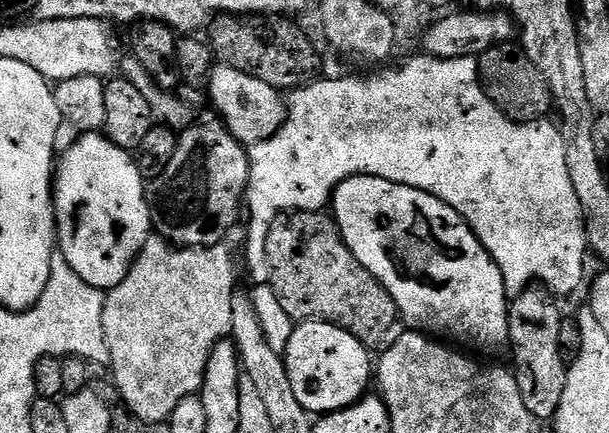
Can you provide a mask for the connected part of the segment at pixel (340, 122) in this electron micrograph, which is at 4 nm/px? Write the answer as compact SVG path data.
M417 54L417 55L418 55L418 56L414 56L414 57L412 57L412 58L411 58L411 60L410 60L410 61L408 61L408 62L407 62L407 64L406 64L406 65L404 65L404 66L403 66L403 68L398 68L398 69L394 69L394 68L386 68L386 67L383 67L383 68L382 68L382 69L381 69L381 70L378 70L378 71L382 71L382 70L383 70L383 72L378 72L378 73L376 73L376 74L375 74L375 76L370 76L370 77L368 77L368 78L367 78L367 80L353 80L353 78L352 78L352 77L350 77L350 76L342 76L342 77L340 77L340 78L339 78L339 80L322 80L322 79L323 79L323 78L318 78L318 79L315 79L315 80L314 80L314 81L313 81L313 82L311 82L311 83L309 83L309 84L307 84L307 85L305 85L305 86L303 86L303 87L301 87L301 88L296 88L296 89L293 89L293 91L291 91L291 92L290 92L290 93L289 93L289 96L288 96L288 103L287 103L287 105L286 105L286 122L285 122L285 124L283 124L283 126L282 126L282 128L281 128L281 129L280 129L280 131L279 131L279 132L278 132L278 133L276 133L276 134L275 134L275 135L274 135L274 136L273 136L273 137L272 137L272 138L268 138L268 139L267 139L267 140L265 140L265 141L264 141L264 142L260 142L260 143L259 143L259 144L251 144L251 145L249 145L249 148L248 148L248 151L249 151L249 153L250 153L250 186L249 186L249 189L248 189L248 212L249 212L249 208L250 208L250 233L248 233L248 234L247 234L247 236L246 236L246 264L247 264L247 266L248 266L248 267L250 267L250 276L251 276L251 278L252 278L252 279L254 279L254 280L252 280L252 281L253 281L253 283L254 283L254 284L255 284L255 285L259 285L259 284L269 284L269 283L270 283L270 263L269 263L269 262L268 262L268 254L267 254L267 253L266 253L266 243L267 243L267 242L268 242L268 230L269 230L269 229L270 229L270 223L272 223L272 221L273 221L273 220L275 220L275 218L276 218L276 217L277 217L277 216L280 216L280 215L282 215L282 213L284 213L284 212L297 212L297 211L299 211L299 212L321 212L321 211L323 211L323 209L325 209L325 208L326 208L326 207L327 207L327 205L329 205L329 204L330 204L330 203L331 203L331 200L332 200L332 197L333 197L333 194L334 194L334 189L335 189L335 188L337 188L337 186L338 186L338 184L339 184L339 183L340 183L340 182L344 182L344 181L345 181L345 180L347 180L347 179L348 179L348 178L352 178L352 177L353 177L353 176L379 176L379 177L380 177L380 178L388 178L388 182L396 182L396 183L397 183L397 184L399 184L399 185L400 185L400 186L412 186L412 187L413 187L413 188L415 188L415 189L416 189L416 190L424 190L424 191L425 191L425 192L427 192L427 193L428 193L428 194L432 194L432 195L433 195L433 196L435 196L435 197L436 197L436 198L440 198L440 202L444 202L444 203L445 203L445 204L447 204L447 205L448 205L448 206L452 206L452 210L456 210L456 211L457 211L457 212L459 212L459 213L460 213L460 214L461 214L461 216L462 216L462 217L463 217L463 218L465 218L465 219L466 219L466 225L468 225L468 227L469 227L469 228L470 228L470 229L472 229L472 230L473 230L473 232L475 232L475 233L476 233L476 235L478 235L478 237L479 237L479 238L480 238L480 242L481 242L481 243L482 243L482 244L483 244L483 246L484 246L484 247L486 247L486 249L487 249L487 250L488 250L488 254L489 254L489 255L490 255L490 256L491 256L491 257L492 257L492 258L493 258L493 259L494 259L494 261L495 261L495 262L496 262L496 266L500 266L500 270L501 270L501 271L502 271L502 277L503 277L503 278L504 278L504 282L505 282L505 283L506 283L506 290L507 290L507 293L509 293L509 295L510 295L510 296L511 296L511 297L516 297L516 296L519 296L519 295L520 295L520 294L521 294L521 292L525 292L525 291L526 291L526 289L527 289L527 288L529 288L529 287L531 287L531 285L533 285L533 284L534 284L534 283L535 283L535 282L537 282L537 283L538 283L538 284L539 284L539 285L542 285L542 286L545 286L545 287L546 287L546 288L547 288L547 289L549 289L549 291L550 291L550 292L551 292L551 293L553 293L553 295L554 295L554 296L555 296L555 297L558 297L558 298L563 298L563 297L562 297L562 296L566 296L566 295L568 295L568 294L569 294L569 292L574 292L574 291L576 291L576 290L577 290L577 288L578 288L578 287L580 287L580 286L581 286L581 284L582 284L582 279L584 279L584 278L585 278L585 276L586 276L586 256L587 256L587 257L588 257L588 245L587 245L587 243L586 243L586 220L585 220L585 219L584 219L584 217L583 217L583 216L582 216L582 207L581 207L581 206L580 206L580 198L576 198L576 189L575 189L575 188L573 188L573 186L572 186L572 178L571 178L571 177L570 177L570 175L569 175L569 174L568 174L568 158L567 158L567 157L566 157L566 147L565 147L565 146L564 146L564 138L563 138L563 137L562 137L562 129L561 129L561 127L559 127L559 125L558 125L558 124L557 124L557 123L554 123L554 124L550 124L550 123L551 123L551 121L550 121L550 120L549 120L549 119L544 119L544 120L531 120L531 121L530 121L530 123L529 123L529 124L519 124L519 123L518 123L518 121L516 121L516 120L510 120L510 119L509 119L509 118L507 118L507 117L506 117L506 116L505 116L505 115L504 115L504 113L502 113L502 112L501 112L501 111L500 111L500 110L499 110L499 109L498 109L498 108L497 108L497 106L495 106L495 105L494 105L494 103L492 103L492 101L490 101L490 99L489 99L489 98L488 98L488 94L487 94L487 93L486 93L486 92L485 92L485 90L483 90L483 88L482 88L482 77L481 77L481 76L479 76L479 75L478 75L478 57L477 57L477 56L465 56L465 57L464 57L464 58L448 58L448 59L447 59L447 60L435 60L435 59L434 59L434 57L433 57L433 56L428 56L428 55L425 55L425 54Z

